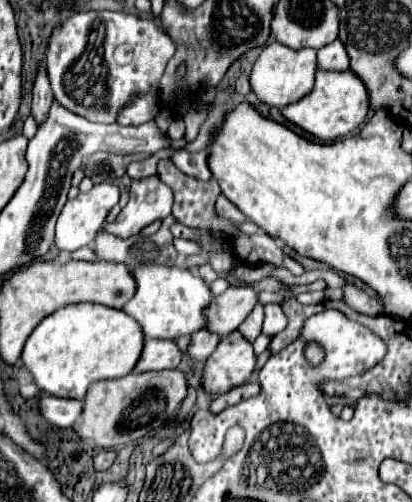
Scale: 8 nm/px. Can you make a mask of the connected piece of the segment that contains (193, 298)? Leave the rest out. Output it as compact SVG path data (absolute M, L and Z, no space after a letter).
M138 266L132 268L132 274L138 290L122 310L140 322L146 338L176 340L204 328L204 322L208 322L208 318L204 318L204 310L212 300L212 290L200 276L178 266Z

